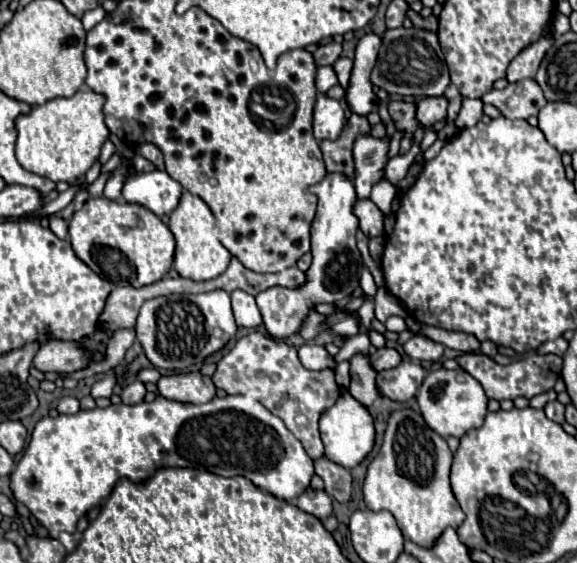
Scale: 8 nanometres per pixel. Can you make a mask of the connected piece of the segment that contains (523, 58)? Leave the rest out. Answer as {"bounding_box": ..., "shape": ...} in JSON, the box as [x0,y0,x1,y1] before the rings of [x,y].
{"bounding_box":[506,26,554,82],"shape":[[[550,26],[550,36],[542,36],[540,40],[536,40],[534,44],[530,44],[528,48],[524,48],[508,66],[508,74],[506,74],[506,80],[508,82],[518,82],[518,80],[524,80],[524,78],[534,78],[536,76],[536,70],[546,54],[546,50],[552,46],[554,38],[554,26]]]}

